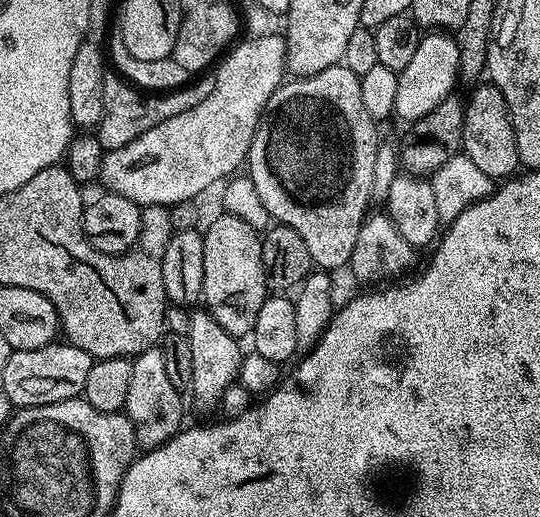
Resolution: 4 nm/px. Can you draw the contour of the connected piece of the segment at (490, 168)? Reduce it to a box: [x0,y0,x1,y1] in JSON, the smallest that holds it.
[461,82,520,182]

